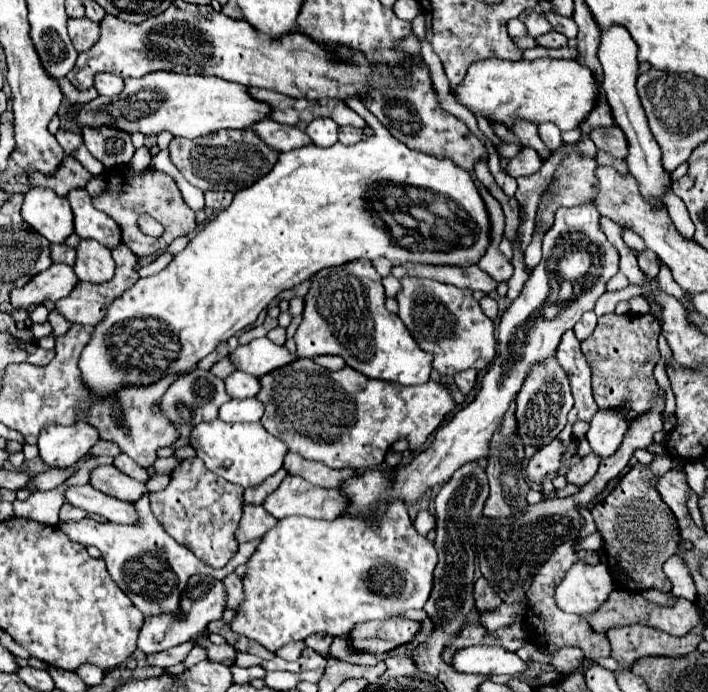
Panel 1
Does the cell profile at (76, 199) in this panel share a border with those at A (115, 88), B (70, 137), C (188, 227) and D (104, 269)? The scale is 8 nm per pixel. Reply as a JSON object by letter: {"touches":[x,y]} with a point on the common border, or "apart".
{"A":"apart","B":"apart","C":{"touches":[108,216]},"D":{"touches":[97,241]}}

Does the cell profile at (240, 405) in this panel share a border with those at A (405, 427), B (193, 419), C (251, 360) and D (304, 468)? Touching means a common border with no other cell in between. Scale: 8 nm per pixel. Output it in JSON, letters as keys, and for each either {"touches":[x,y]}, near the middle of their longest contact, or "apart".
{"A":{"touches":[263,407]},"B":{"touches":[221,406]},"C":"apart","D":"apart"}

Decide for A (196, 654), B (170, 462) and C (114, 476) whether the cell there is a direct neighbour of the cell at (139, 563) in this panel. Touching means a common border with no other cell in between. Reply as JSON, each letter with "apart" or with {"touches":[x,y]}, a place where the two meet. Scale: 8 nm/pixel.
{"A":"apart","B":"apart","C":{"touches":[140,497]}}

